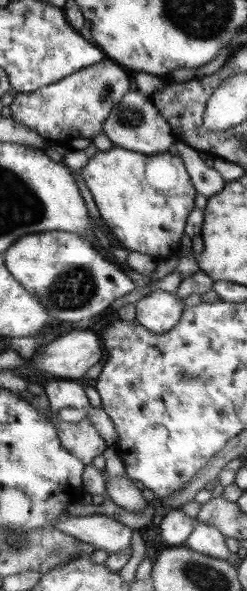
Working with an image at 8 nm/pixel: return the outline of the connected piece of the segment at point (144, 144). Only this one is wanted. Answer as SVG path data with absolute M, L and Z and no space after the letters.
M137 89L127 92L119 100L119 103L114 105L110 115L106 117L103 130L113 145L128 150L135 150L145 155L167 152L169 147L175 143L176 138L170 122L158 112L158 108L151 98L145 96Z

